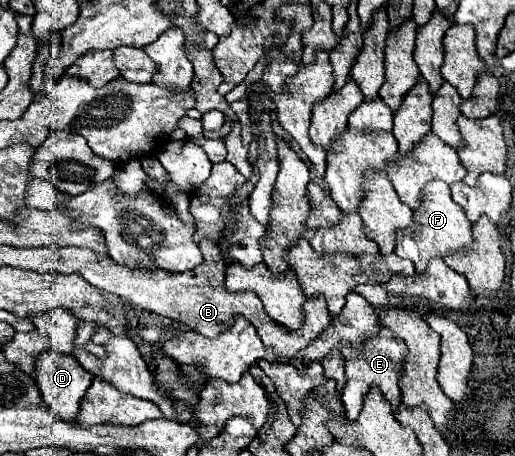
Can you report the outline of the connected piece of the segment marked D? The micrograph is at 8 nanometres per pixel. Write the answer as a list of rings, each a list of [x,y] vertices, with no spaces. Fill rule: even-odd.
[[[45,351],[39,361],[37,361],[37,369],[35,369],[35,381],[37,387],[41,389],[43,399],[47,401],[47,405],[65,421],[65,423],[75,423],[77,413],[79,413],[79,405],[81,399],[85,397],[93,377],[91,373],[87,373],[77,361],[75,357],[63,357],[55,351]]]

